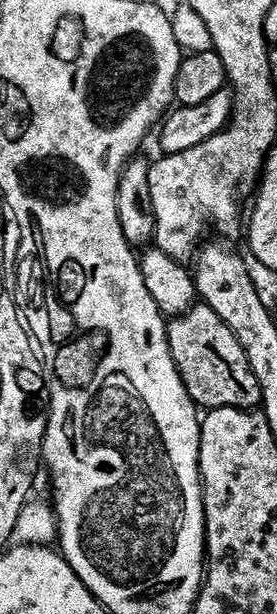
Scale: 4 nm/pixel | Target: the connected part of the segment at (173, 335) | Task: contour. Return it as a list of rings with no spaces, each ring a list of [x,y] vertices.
[[[196,303],[183,312],[182,317],[173,317],[166,322],[169,351],[175,360],[177,371],[189,391],[191,400],[204,410],[217,407],[237,407],[238,409],[255,409],[260,404],[257,375],[245,359],[237,335],[225,327],[221,315],[213,307]]]

